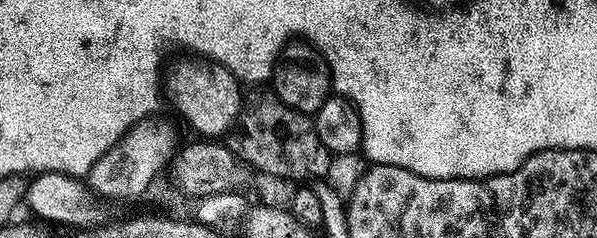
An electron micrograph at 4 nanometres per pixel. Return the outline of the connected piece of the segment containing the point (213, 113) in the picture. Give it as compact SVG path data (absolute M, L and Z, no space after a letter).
M192 58L196 60L184 60L176 64L166 72L166 92L172 95L172 104L184 115L184 120L190 127L204 138L220 138L231 129L235 123L236 115L242 107L242 95L240 96L241 81L226 66L217 64L207 58Z

